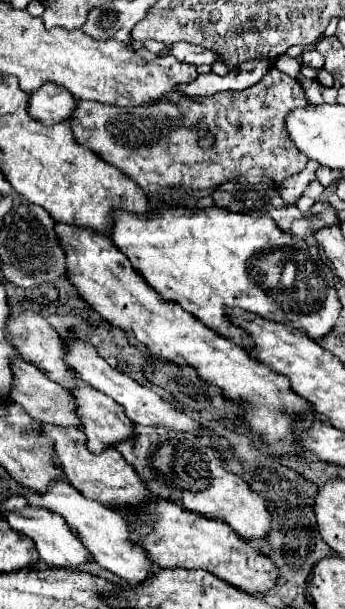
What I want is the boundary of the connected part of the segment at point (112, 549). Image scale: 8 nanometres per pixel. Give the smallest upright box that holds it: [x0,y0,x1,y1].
[20,479,154,583]

